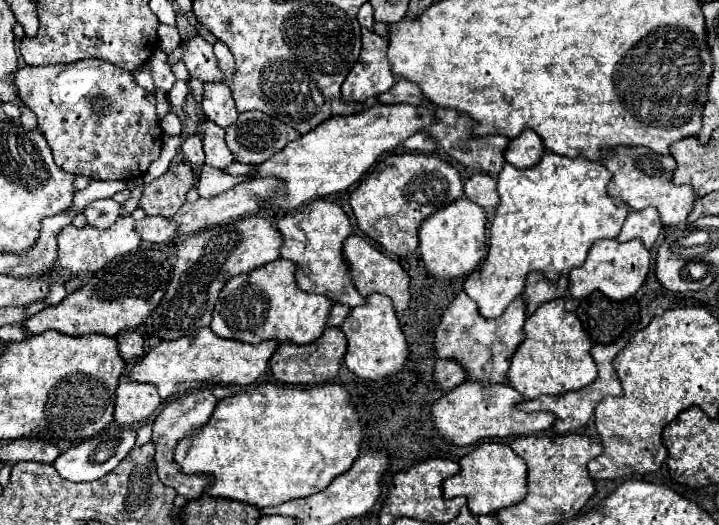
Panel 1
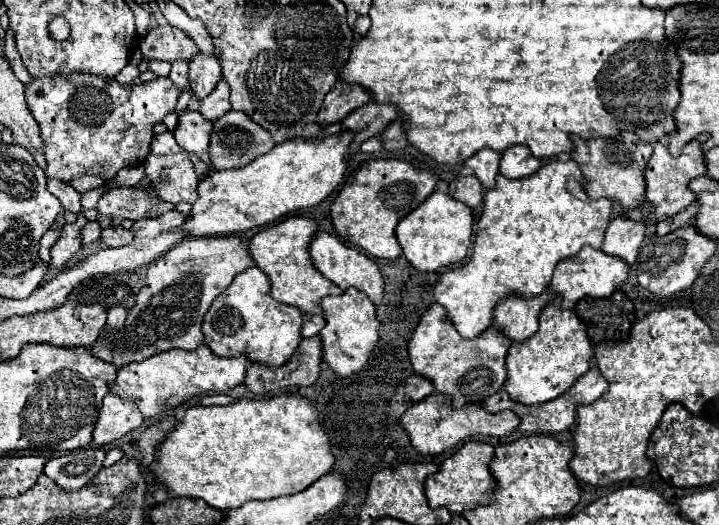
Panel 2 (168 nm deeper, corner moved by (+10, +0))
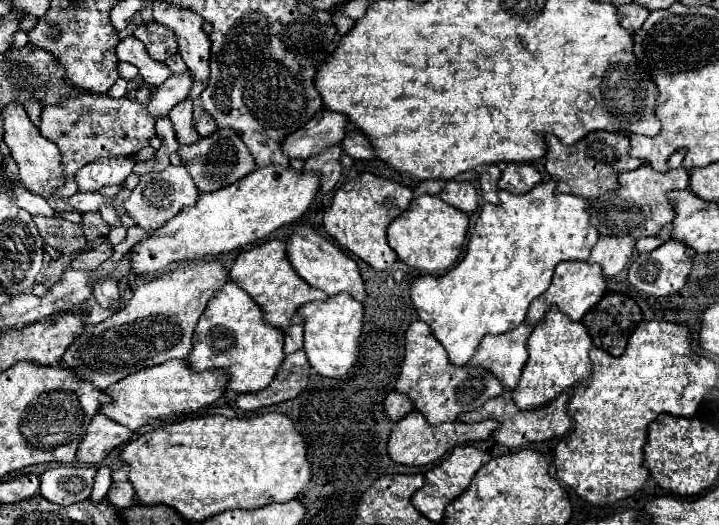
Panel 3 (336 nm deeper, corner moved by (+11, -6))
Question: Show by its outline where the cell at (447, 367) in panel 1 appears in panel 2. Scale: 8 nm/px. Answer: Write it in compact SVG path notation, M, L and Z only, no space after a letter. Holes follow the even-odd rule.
M410 375L406 379L406 385L404 385L404 397L410 401L410 403L416 403L416 401L422 401L424 397L432 395L434 393L434 387L430 385L428 379L420 377L420 375Z

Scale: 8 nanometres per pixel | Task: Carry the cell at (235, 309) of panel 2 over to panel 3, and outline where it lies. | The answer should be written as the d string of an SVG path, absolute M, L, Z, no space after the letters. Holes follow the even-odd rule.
M227 281L209 301L193 333L193 341L195 349L187 357L187 363L191 363L191 367L197 371L211 367L229 369L231 381L227 387L237 393L253 393L265 389L285 359L285 333L265 323L261 307L249 297L249 293L245 293L245 289L233 281Z

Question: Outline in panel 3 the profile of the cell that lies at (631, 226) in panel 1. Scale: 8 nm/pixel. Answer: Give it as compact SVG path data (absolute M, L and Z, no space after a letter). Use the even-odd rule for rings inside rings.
M631 235L601 237L597 241L597 245L593 247L587 261L599 263L607 277L615 277L627 267L629 259L633 255L633 247L635 247L635 237L631 237Z

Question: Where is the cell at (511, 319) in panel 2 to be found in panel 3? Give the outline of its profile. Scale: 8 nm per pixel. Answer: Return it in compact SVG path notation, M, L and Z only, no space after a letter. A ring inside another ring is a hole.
M521 323L513 331L499 335L485 335L471 365L481 365L493 371L503 385L511 391L521 377L521 369L527 361L527 339L533 331L531 323Z

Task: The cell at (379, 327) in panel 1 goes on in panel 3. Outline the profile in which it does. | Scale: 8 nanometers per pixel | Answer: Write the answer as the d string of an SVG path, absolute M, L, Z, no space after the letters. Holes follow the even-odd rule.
M339 293L327 301L305 303L299 311L305 319L305 353L313 371L323 377L345 377L359 357L359 337L363 331L363 305L355 301L349 293Z

